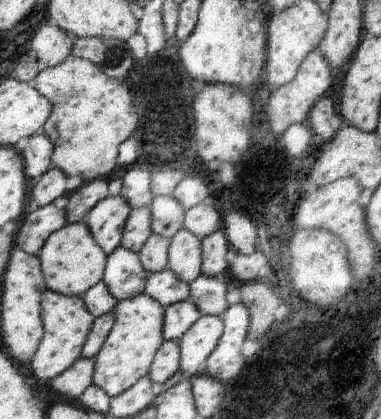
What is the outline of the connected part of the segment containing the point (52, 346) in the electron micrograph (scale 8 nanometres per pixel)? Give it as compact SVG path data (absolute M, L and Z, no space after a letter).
M47 290L42 300L42 319L46 335L38 354L30 364L31 371L42 381L61 375L82 357L83 348L94 327L94 315L87 309L84 296L66 296Z

